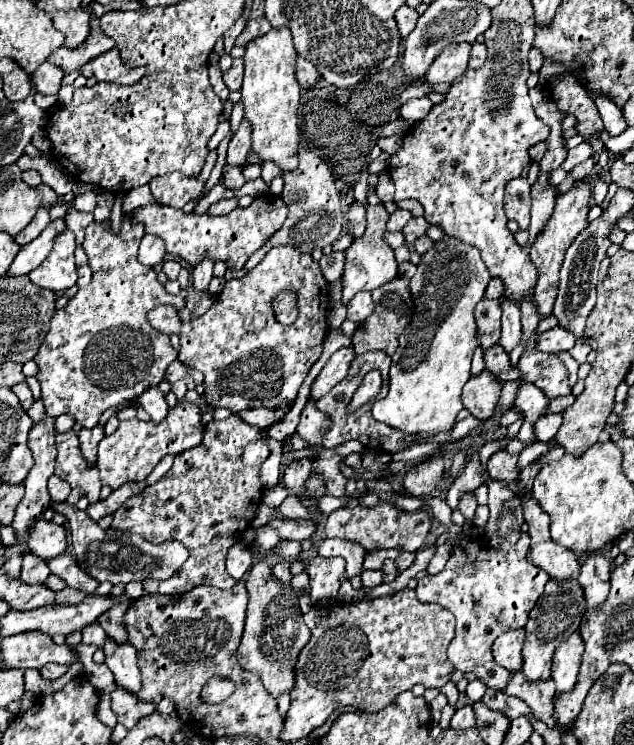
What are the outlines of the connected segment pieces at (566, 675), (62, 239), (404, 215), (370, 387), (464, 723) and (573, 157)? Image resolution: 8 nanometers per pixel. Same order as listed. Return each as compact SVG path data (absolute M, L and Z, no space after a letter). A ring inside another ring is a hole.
M575 632L565 642L559 644L553 656L553 668L551 678L555 682L555 696L561 696L565 692L571 692L571 688L577 682L579 666L581 666L581 654L583 654L583 640Z
M71 230L59 234L55 238L53 252L29 272L29 278L35 286L47 288L53 292L61 292L75 284L77 270L75 270L75 236Z
M397 210L395 214L391 214L391 216L389 216L387 230L389 230L389 232L403 230L403 226L407 224L407 220L411 220L411 212L407 212L407 210Z
M371 370L371 372L363 378L363 382L361 382L361 386L357 388L355 396L351 398L351 402L349 402L349 406L347 406L347 414L359 410L363 404L367 404L369 400L373 400L379 392L381 392L381 374L379 374L379 370Z
M467 704L467 706L463 706L463 708L457 708L455 710L455 714L453 714L453 718L451 718L451 728L471 728L471 726L475 726L475 712L473 712L473 708Z
M586 142L581 143L579 146L568 151L567 157L561 167L566 172L571 172L576 165L583 163L592 155L593 151L590 144Z

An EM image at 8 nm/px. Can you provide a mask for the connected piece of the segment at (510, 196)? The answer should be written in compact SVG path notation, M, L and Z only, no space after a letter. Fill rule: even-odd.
M515 178L505 188L505 214L509 220L515 220L521 230L527 230L529 224L529 182L527 178Z

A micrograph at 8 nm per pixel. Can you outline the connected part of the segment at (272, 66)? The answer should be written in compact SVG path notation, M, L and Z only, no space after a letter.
M287 28L271 30L245 46L245 78L241 86L241 104L245 106L245 120L251 124L251 152L265 162L275 162L283 172L297 168L297 108L299 108L299 82L295 78L295 46Z

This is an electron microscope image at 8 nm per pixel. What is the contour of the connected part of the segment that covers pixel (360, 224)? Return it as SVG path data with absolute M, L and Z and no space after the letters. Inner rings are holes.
M353 202L351 206L349 206L349 212L347 212L347 218L349 218L349 222L347 222L347 232L351 234L351 236L359 236L359 234L363 234L363 230L365 230L365 206L361 204L361 202Z

